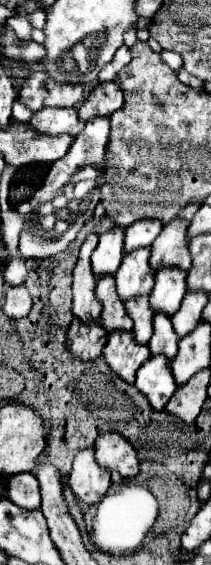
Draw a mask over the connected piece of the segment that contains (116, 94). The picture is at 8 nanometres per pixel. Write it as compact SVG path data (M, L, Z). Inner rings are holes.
M101 82L95 86L95 90L89 94L89 98L79 106L79 118L83 122L97 118L97 116L109 116L115 110L123 106L123 92L119 84L113 82Z

